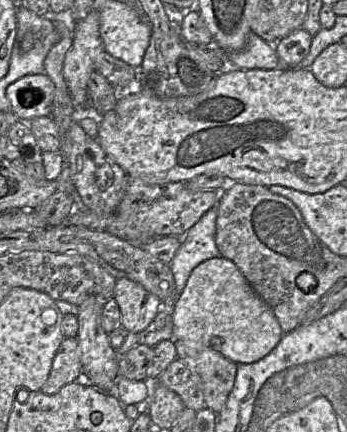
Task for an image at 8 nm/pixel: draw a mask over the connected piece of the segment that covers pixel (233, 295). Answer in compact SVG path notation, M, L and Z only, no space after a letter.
M214 257L195 267L172 315L172 340L191 342L221 353L236 364L254 363L268 355L284 333L271 307L255 292L236 264L224 257Z

